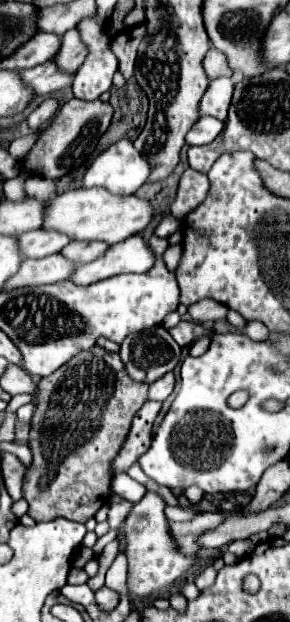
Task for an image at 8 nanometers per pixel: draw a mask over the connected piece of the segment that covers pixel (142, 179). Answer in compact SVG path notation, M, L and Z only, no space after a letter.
M123 138L99 154L85 172L85 188L103 186L115 194L135 194L149 180L149 164L131 140Z

